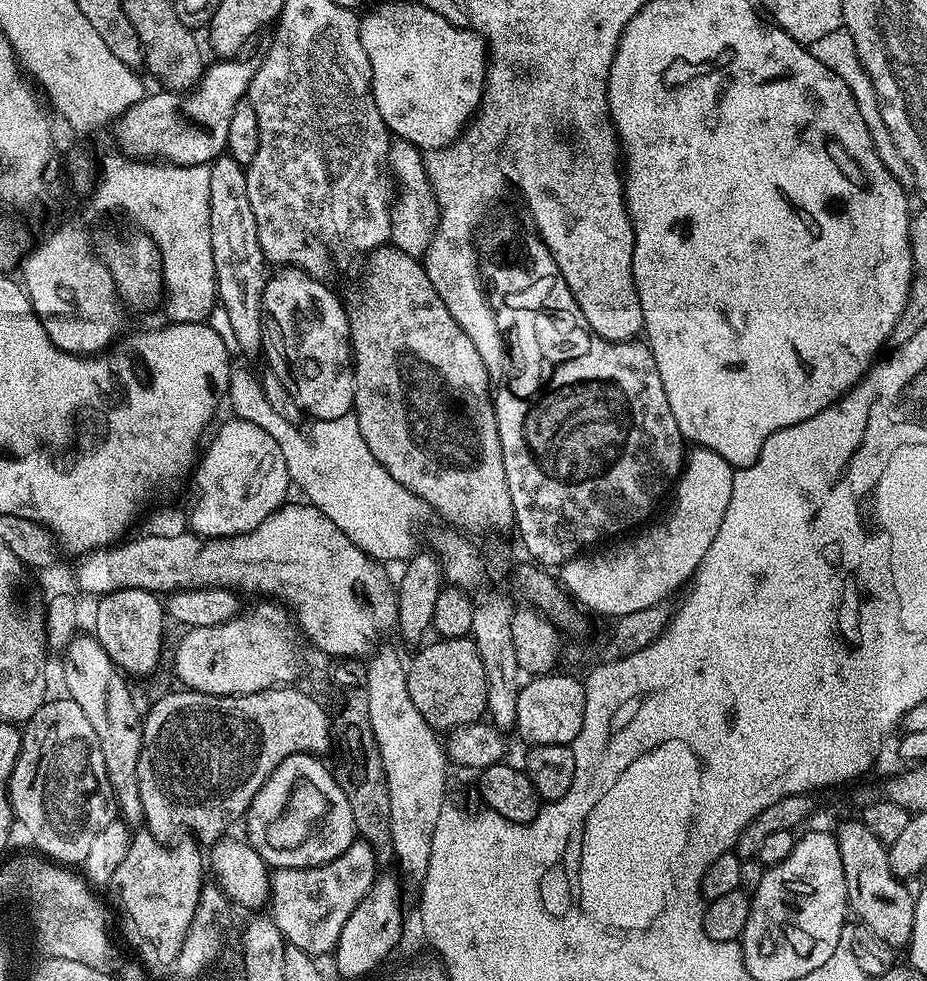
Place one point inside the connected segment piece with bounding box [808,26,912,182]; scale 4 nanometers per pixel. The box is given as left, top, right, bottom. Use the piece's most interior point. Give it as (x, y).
(836, 51)

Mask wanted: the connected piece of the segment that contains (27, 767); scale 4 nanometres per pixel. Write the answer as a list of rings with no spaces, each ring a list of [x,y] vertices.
[[[70,698],[49,699],[23,725],[20,753],[8,779],[8,798],[12,815],[28,831],[37,853],[65,866],[83,865],[86,850],[102,826],[114,819],[114,797],[106,774],[106,762],[98,746],[98,734],[90,726],[90,718],[82,714],[82,706]]]

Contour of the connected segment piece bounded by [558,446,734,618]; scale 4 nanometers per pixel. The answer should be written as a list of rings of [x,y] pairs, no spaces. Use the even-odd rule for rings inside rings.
[[[693,447],[687,453],[679,480],[675,481],[676,497],[668,516],[657,524],[641,527],[635,533],[636,540],[625,544],[612,542],[609,548],[601,547],[565,560],[558,568],[564,591],[581,609],[611,618],[667,601],[671,592],[683,589],[691,581],[696,567],[706,558],[706,550],[710,550],[710,542],[714,542],[714,534],[718,534],[718,526],[722,526],[722,518],[726,518],[730,490],[734,490],[732,464],[726,462],[722,454],[714,454],[714,450]]]

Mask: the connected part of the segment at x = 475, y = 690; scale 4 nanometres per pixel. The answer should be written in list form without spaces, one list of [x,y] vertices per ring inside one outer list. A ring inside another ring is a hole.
[[[467,636],[433,641],[433,644],[425,643],[425,648],[407,665],[410,702],[418,706],[428,725],[437,730],[455,730],[477,723],[488,707],[488,687],[486,670],[482,670],[482,658],[475,642]]]

